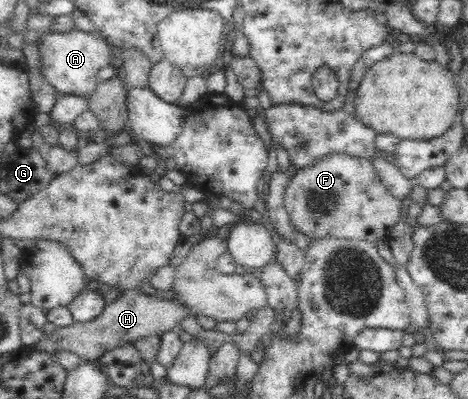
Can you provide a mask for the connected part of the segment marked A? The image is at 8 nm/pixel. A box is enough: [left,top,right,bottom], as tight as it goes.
[38,29,111,98]

